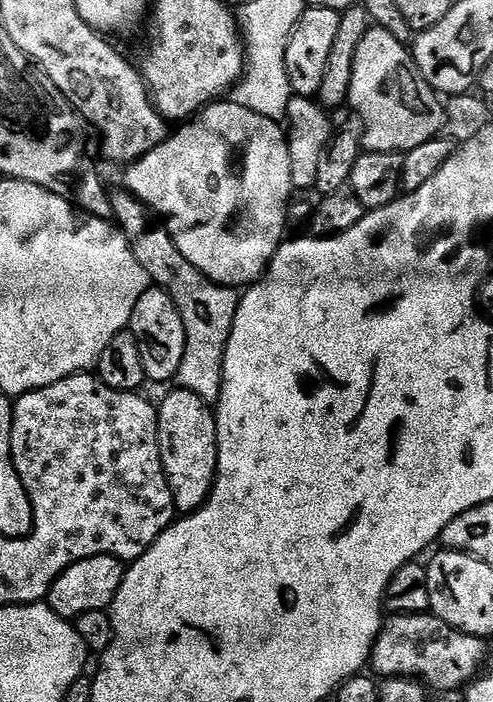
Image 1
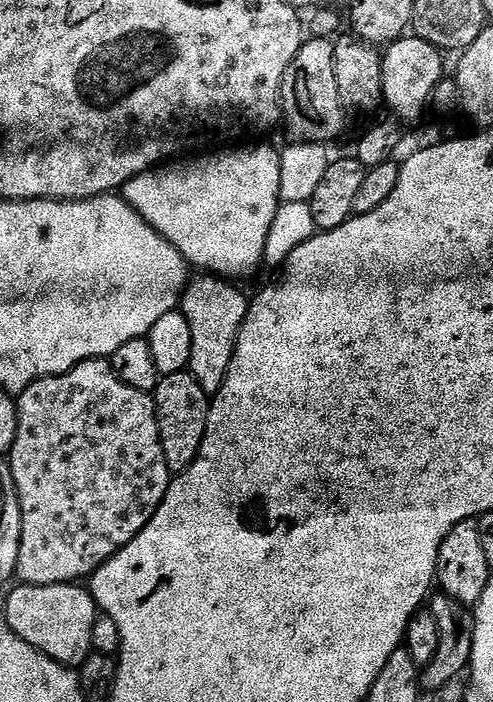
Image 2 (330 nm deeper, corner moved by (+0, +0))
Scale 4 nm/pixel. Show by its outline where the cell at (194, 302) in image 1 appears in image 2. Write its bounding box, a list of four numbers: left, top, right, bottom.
[178,274,249,397]

